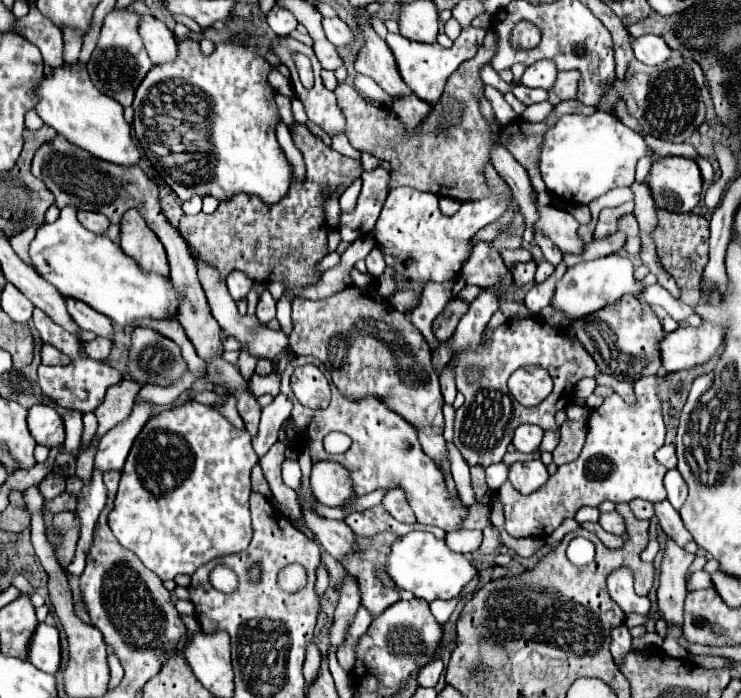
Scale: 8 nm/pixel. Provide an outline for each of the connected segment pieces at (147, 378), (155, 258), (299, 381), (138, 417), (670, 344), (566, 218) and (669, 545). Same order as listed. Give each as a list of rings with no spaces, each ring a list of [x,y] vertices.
[[[133,329],[127,369],[141,385],[173,385],[187,369],[181,349],[151,329]]]
[[[129,209],[121,219],[121,249],[133,257],[143,271],[169,277],[169,263],[159,237],[147,227],[137,209]]]
[[[311,363],[295,367],[291,375],[291,389],[299,403],[309,409],[327,407],[331,401],[331,389],[325,375],[321,373],[319,367]]]
[[[135,403],[131,415],[119,425],[115,425],[113,429],[109,429],[99,441],[99,447],[95,453],[95,469],[101,473],[121,471],[135,437],[149,421],[149,417],[151,417],[151,405]]]
[[[703,319],[699,327],[667,333],[659,343],[661,363],[667,371],[683,371],[707,363],[723,345],[725,329]]]
[[[541,205],[537,207],[537,213],[539,213],[539,219],[533,225],[533,235],[541,233],[555,247],[559,247],[563,255],[583,251],[583,243],[577,237],[579,223],[573,219],[569,211],[559,209],[555,205]]]
[[[671,537],[665,543],[665,555],[661,561],[659,573],[659,589],[657,603],[663,611],[665,621],[675,621],[681,625],[683,621],[683,601],[687,595],[685,575],[689,565],[693,563],[693,555],[685,553]]]

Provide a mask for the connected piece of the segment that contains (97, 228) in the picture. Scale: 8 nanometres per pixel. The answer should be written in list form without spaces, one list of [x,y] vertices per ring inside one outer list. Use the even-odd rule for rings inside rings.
[[[79,211],[77,213],[77,219],[81,221],[83,227],[87,227],[89,231],[97,233],[97,235],[103,235],[109,227],[109,219],[101,213],[93,213],[93,211]]]

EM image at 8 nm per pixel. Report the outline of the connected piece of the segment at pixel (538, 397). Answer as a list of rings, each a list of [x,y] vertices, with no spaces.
[[[527,365],[509,377],[508,389],[521,405],[533,407],[551,393],[553,379],[547,369],[541,369],[539,365]]]

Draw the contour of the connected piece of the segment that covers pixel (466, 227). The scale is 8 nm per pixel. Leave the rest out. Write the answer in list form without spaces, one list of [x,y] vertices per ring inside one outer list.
[[[491,163],[485,165],[485,181],[489,187],[489,197],[463,203],[461,209],[451,217],[441,213],[439,197],[433,193],[423,193],[413,187],[391,189],[381,217],[375,225],[375,241],[383,251],[387,267],[391,267],[395,273],[395,291],[413,291],[419,305],[423,285],[427,281],[445,283],[459,275],[461,265],[467,259],[467,251],[471,249],[471,237],[485,225],[497,221],[513,203],[509,185],[493,169]]]

